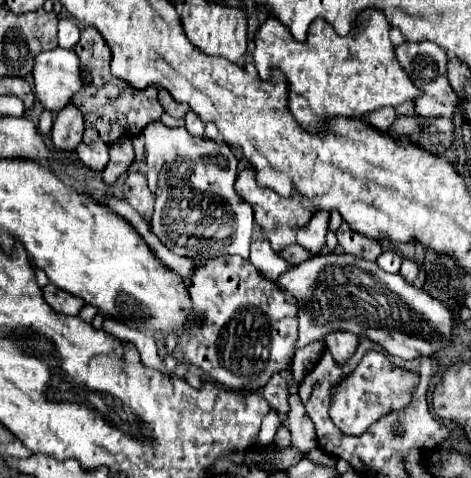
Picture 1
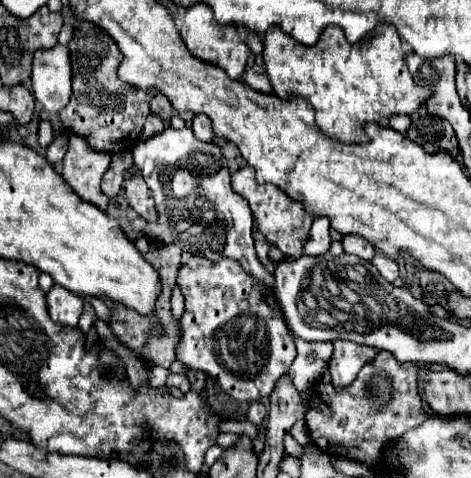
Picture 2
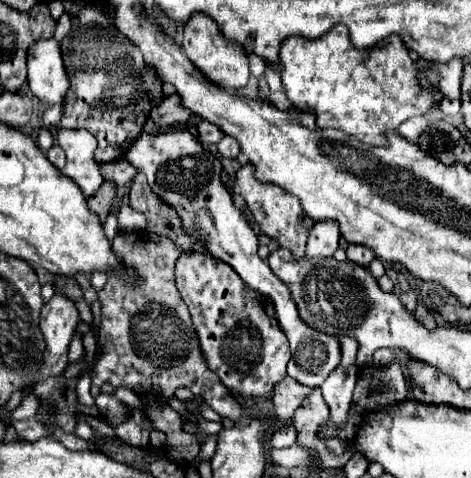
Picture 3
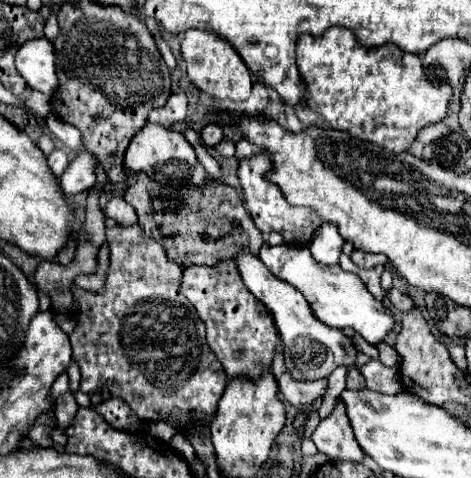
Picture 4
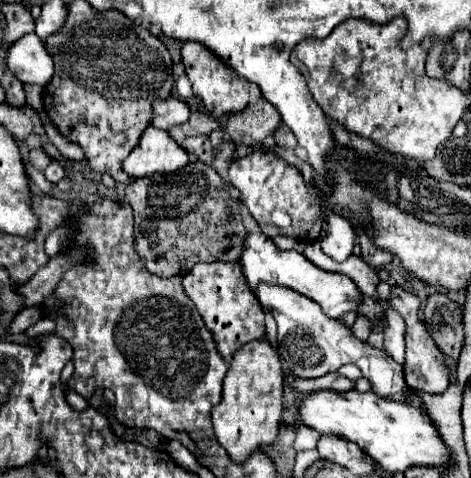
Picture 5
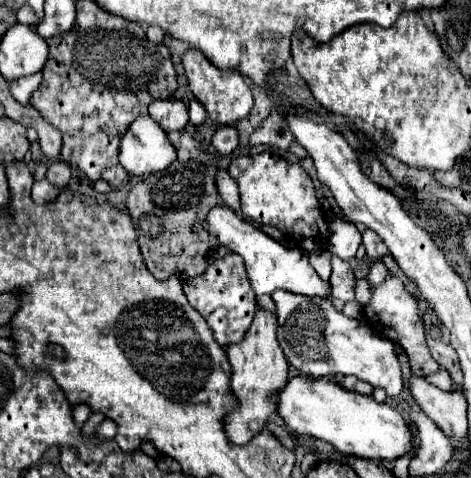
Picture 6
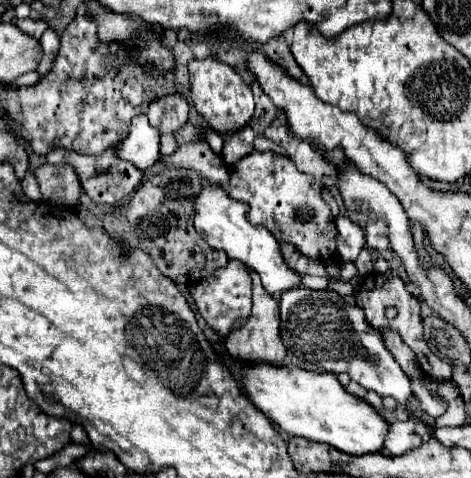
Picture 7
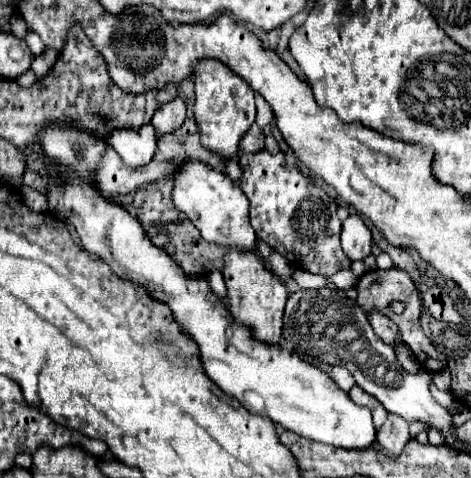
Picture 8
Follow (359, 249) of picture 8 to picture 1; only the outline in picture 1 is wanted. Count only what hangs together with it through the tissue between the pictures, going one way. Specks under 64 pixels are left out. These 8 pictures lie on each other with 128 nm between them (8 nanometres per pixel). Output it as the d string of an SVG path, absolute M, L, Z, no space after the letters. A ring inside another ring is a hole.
M316 212L308 222L308 226L304 226L304 230L298 232L298 244L308 252L312 252L312 256L322 254L326 248L328 220L330 220L328 212Z

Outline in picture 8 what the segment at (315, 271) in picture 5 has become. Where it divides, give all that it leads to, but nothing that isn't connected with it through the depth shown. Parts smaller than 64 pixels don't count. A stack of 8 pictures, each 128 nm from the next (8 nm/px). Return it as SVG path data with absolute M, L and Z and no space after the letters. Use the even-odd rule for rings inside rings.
M184 158L172 180L172 200L176 208L188 216L206 242L216 242L224 248L234 248L240 252L256 252L256 234L248 218L248 198L224 172L210 168L198 158Z

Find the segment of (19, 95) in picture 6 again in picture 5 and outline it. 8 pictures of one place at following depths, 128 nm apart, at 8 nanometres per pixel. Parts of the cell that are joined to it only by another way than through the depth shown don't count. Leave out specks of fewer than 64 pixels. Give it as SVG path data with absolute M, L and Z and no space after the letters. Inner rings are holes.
M24 84L24 92L26 92L28 106L32 106L34 110L42 110L42 86Z

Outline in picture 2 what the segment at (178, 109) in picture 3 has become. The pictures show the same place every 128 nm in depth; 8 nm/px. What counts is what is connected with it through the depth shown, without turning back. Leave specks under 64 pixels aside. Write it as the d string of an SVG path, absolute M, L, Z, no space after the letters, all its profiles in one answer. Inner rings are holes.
M156 94L152 100L150 100L150 108L152 108L152 114L160 116L162 120L170 120L172 114L176 112L170 104L170 100L164 96L164 94Z

